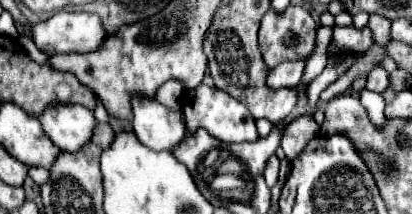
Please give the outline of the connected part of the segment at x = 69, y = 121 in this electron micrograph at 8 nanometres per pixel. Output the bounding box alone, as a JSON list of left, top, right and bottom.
[37,105,95,151]

